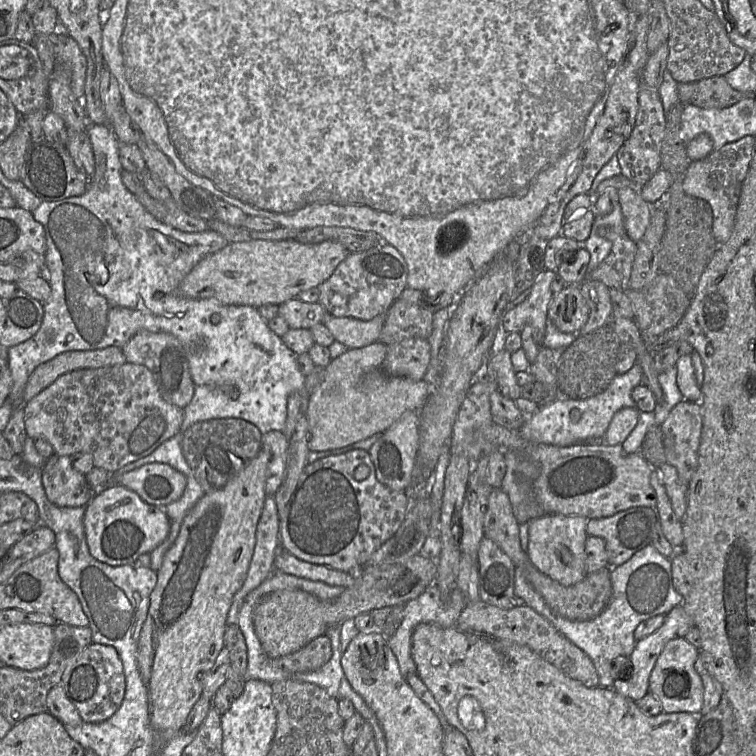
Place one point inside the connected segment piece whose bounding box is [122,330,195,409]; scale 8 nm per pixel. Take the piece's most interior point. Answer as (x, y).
(162, 353)

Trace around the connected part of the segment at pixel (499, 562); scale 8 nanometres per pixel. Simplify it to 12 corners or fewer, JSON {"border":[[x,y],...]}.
{"border":[[485,536],[477,567],[480,600],[506,610],[514,593],[513,562]]}

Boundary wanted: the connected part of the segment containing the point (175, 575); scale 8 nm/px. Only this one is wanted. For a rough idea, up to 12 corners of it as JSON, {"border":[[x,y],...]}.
{"border":[[271,452],[205,493],[165,553],[137,659],[183,729],[224,647]]}

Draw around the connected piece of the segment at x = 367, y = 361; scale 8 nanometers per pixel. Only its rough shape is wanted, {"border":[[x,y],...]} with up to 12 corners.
{"border":[[387,346],[351,348],[309,397],[310,451],[383,433],[429,397],[390,377]]}

